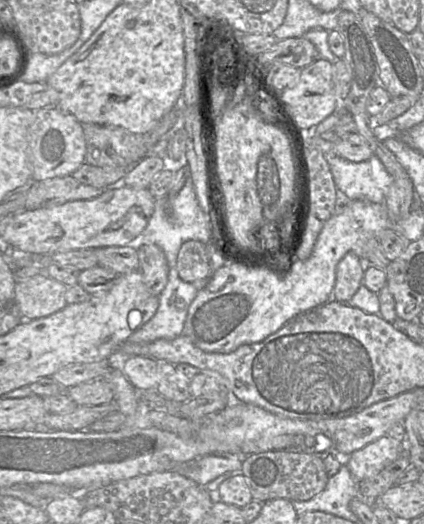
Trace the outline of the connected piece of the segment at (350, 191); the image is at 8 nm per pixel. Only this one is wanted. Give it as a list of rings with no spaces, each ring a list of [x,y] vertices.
[[[327,152],[324,157],[336,188],[349,199],[384,202],[392,176],[376,155],[361,162],[346,160],[334,152]]]

